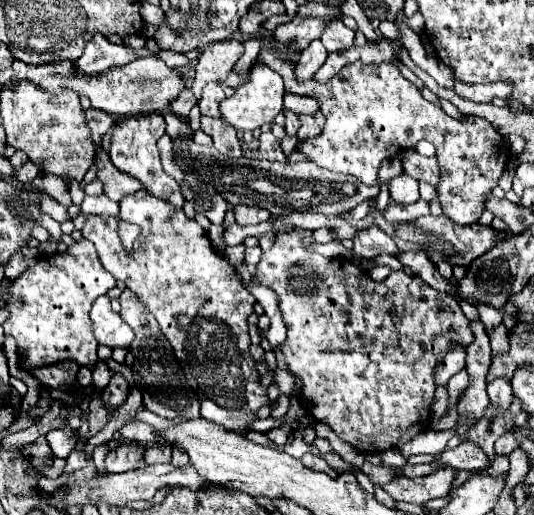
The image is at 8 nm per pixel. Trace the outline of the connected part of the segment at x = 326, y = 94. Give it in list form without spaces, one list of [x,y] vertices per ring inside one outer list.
[[[263,49],[251,67],[263,63],[263,55],[273,57],[273,61],[267,65],[285,77],[287,93],[317,99],[323,115],[327,117],[321,135],[299,143],[297,147],[297,151],[307,155],[309,161],[331,171],[353,175],[365,185],[379,185],[377,175],[381,169],[381,159],[387,159],[387,155],[397,153],[399,149],[415,147],[421,139],[427,139],[435,145],[437,161],[441,165],[441,183],[437,185],[437,193],[445,215],[461,225],[479,223],[485,211],[483,201],[497,187],[497,181],[505,171],[503,137],[493,131],[485,119],[451,119],[441,107],[423,99],[421,91],[403,77],[395,64],[363,65],[357,61],[345,65],[327,81],[327,85],[323,85],[315,83],[313,79],[305,83],[295,81],[295,63],[285,55],[279,57],[279,51],[275,49]]]

